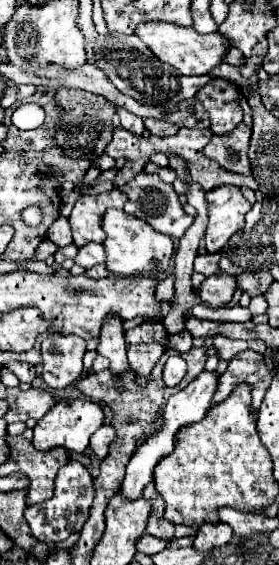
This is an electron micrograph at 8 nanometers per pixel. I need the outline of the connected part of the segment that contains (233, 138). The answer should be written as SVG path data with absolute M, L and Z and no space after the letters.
M242 122L227 136L213 136L203 154L215 160L223 170L235 174L251 174L251 164L247 156L252 130Z

